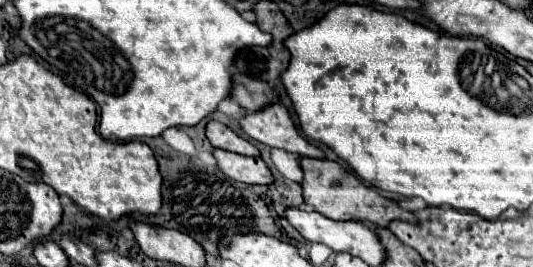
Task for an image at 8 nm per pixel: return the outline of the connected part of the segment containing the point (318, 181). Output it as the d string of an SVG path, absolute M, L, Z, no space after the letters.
M302 158L300 166L304 170L304 200L306 204L314 206L316 212L324 214L332 220L356 220L356 222L370 222L378 228L386 228L392 220L406 220L406 222L418 222L412 212L406 212L398 206L398 202L378 194L364 182L360 182L350 170L340 166L338 162L330 160L316 160L316 158Z

